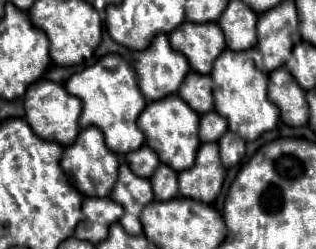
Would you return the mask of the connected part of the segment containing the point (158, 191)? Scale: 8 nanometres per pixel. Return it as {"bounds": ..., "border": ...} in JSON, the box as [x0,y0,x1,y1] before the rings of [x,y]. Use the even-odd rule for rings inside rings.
{"bounds":[150,164,178,200],"border":[[[160,164],[154,176],[150,178],[150,184],[154,188],[154,198],[156,200],[172,200],[178,196],[178,180],[176,172],[168,168],[166,164]]]}

